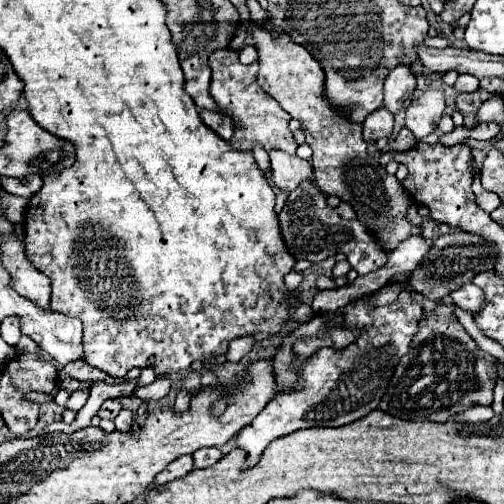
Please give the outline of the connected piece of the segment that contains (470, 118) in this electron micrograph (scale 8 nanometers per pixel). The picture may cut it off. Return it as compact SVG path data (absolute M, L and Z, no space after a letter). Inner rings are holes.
M477 88L475 92L465 92L457 96L457 110L465 116L465 126L473 128L475 126L475 110L489 98L491 94L485 88Z

